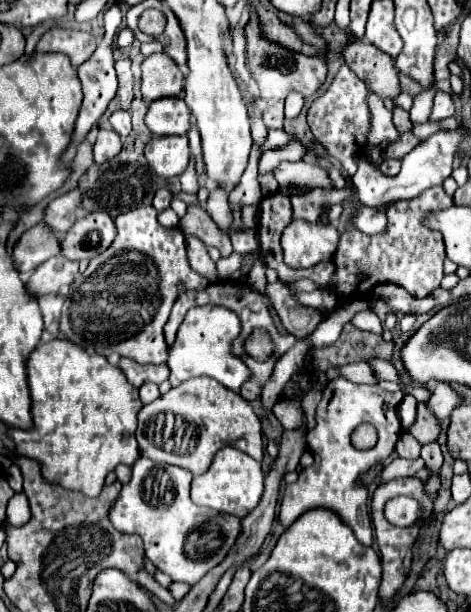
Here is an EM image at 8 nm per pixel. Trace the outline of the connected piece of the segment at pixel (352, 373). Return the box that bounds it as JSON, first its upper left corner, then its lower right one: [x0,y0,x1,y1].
[326,361,378,385]

